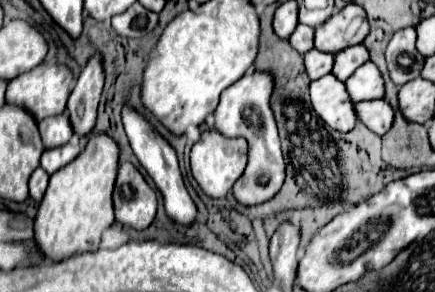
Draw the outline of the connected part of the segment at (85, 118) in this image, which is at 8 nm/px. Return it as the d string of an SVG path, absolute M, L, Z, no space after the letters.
M94 53L86 67L80 71L76 85L68 99L68 113L72 119L74 133L88 135L96 123L96 109L104 87L104 67L102 67L102 55Z

